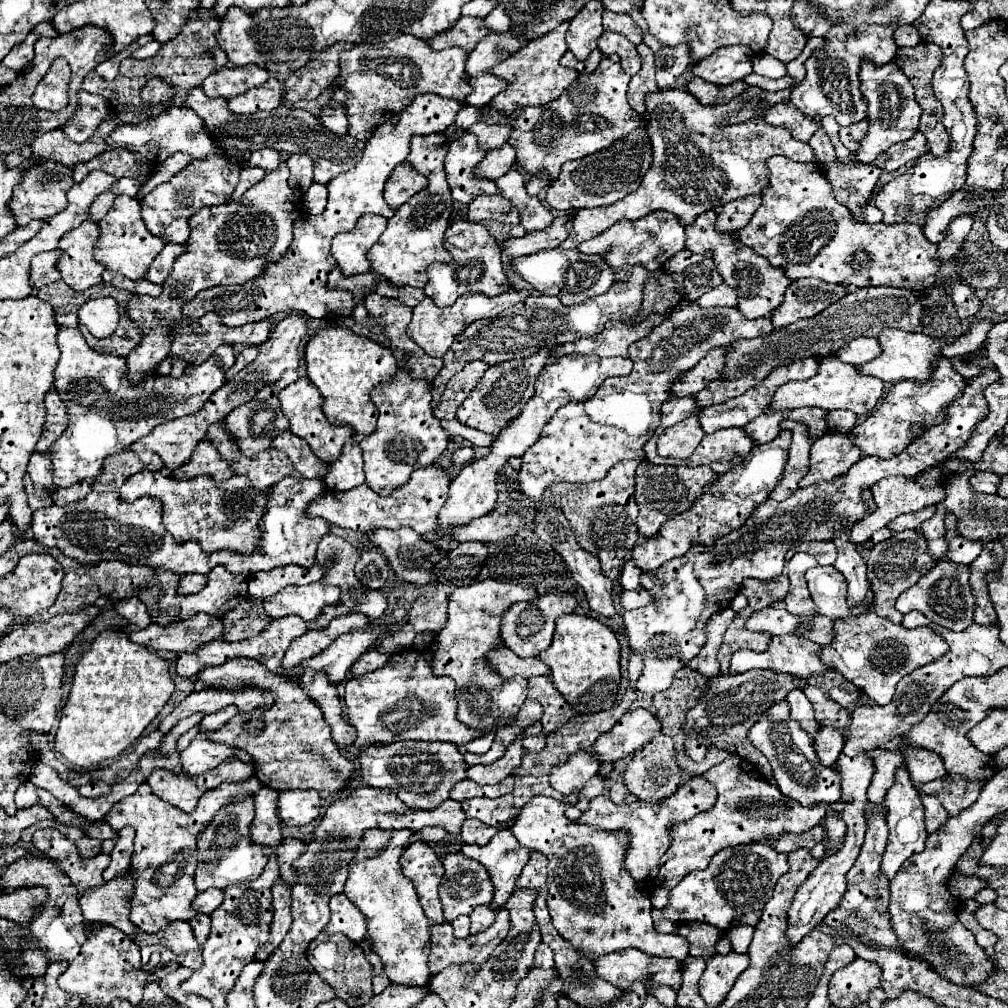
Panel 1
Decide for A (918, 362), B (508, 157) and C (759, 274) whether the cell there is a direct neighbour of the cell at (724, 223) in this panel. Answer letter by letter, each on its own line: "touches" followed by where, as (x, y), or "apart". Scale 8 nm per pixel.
A: apart
B: apart
C: touches (720, 230)

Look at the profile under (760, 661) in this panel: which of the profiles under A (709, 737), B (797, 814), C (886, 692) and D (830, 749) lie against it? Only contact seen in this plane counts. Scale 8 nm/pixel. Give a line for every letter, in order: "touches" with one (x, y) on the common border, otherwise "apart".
A: touches (768, 669)
B: apart
C: touches (822, 660)
D: apart

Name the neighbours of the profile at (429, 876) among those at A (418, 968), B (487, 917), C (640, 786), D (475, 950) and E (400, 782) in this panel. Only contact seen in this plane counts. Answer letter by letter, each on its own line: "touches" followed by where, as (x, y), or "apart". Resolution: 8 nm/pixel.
A: touches (413, 888)
B: apart
C: apart
D: touches (438, 924)
E: apart

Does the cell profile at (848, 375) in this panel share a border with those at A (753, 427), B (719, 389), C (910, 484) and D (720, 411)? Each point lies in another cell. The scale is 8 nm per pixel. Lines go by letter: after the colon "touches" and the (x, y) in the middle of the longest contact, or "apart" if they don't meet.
A: touches (775, 411)
B: touches (827, 356)
C: apart
D: touches (792, 380)

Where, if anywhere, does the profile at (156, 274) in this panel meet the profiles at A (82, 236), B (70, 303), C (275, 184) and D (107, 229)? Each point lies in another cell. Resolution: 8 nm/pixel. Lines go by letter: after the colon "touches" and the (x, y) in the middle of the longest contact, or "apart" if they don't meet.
A: apart
B: apart
C: touches (173, 264)
D: touches (154, 258)

